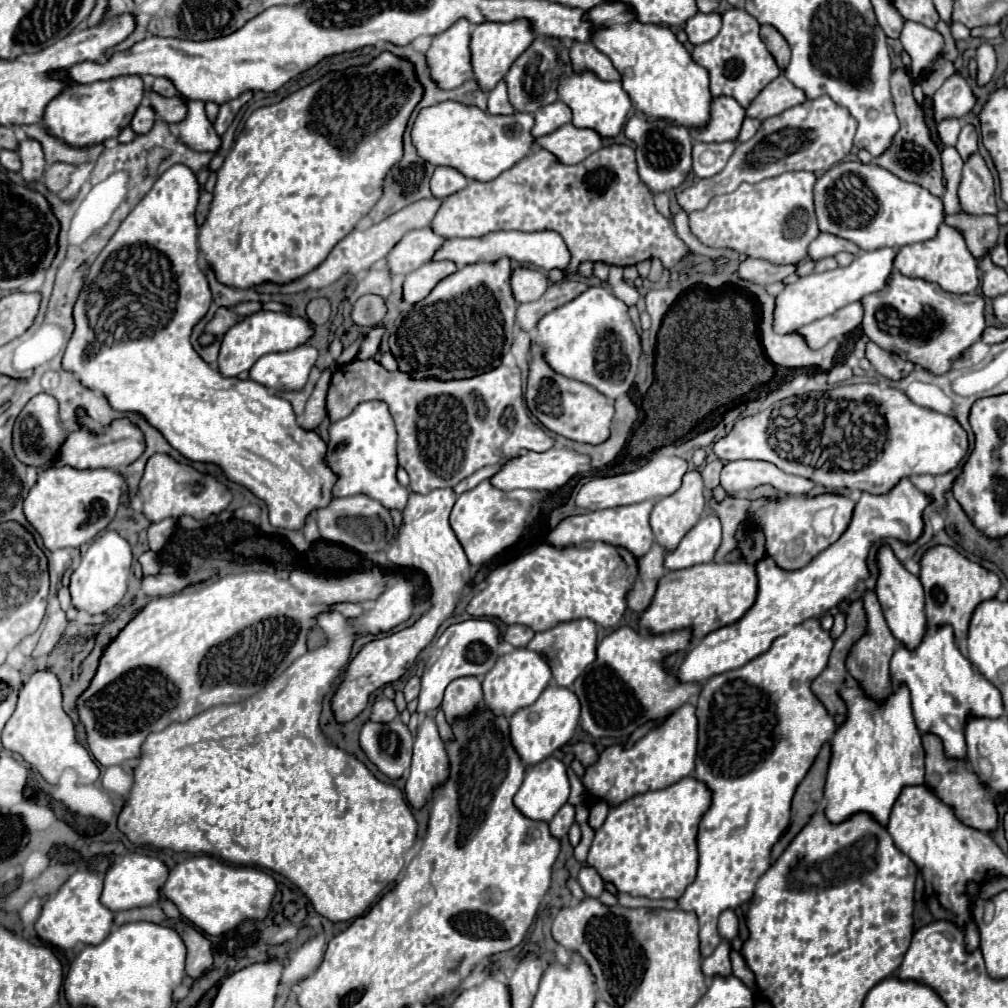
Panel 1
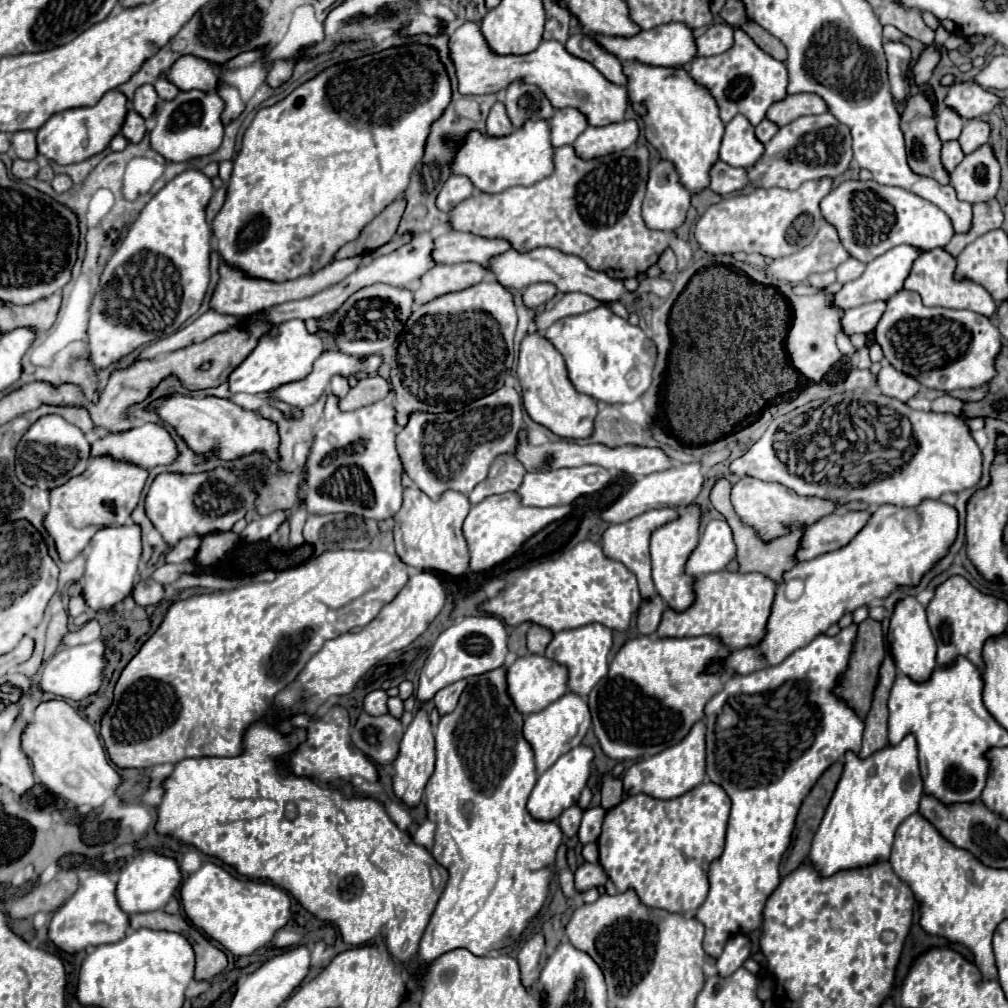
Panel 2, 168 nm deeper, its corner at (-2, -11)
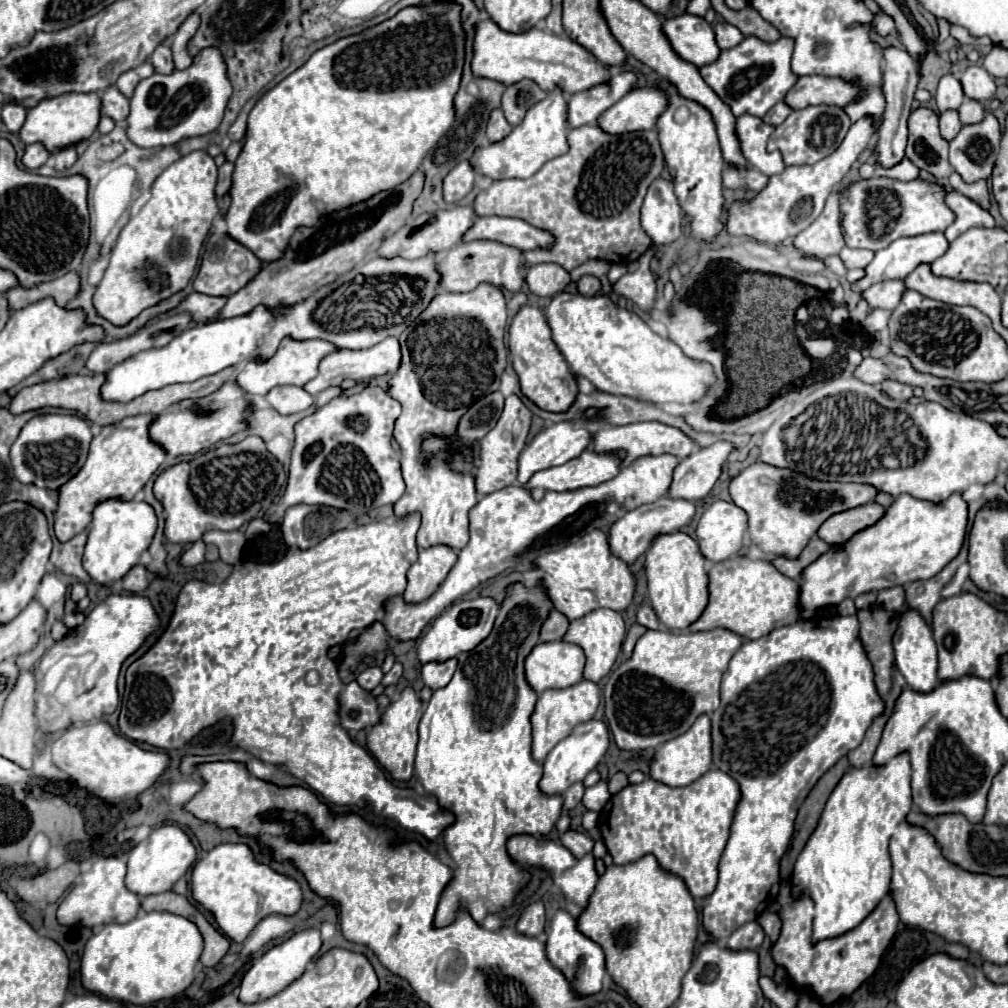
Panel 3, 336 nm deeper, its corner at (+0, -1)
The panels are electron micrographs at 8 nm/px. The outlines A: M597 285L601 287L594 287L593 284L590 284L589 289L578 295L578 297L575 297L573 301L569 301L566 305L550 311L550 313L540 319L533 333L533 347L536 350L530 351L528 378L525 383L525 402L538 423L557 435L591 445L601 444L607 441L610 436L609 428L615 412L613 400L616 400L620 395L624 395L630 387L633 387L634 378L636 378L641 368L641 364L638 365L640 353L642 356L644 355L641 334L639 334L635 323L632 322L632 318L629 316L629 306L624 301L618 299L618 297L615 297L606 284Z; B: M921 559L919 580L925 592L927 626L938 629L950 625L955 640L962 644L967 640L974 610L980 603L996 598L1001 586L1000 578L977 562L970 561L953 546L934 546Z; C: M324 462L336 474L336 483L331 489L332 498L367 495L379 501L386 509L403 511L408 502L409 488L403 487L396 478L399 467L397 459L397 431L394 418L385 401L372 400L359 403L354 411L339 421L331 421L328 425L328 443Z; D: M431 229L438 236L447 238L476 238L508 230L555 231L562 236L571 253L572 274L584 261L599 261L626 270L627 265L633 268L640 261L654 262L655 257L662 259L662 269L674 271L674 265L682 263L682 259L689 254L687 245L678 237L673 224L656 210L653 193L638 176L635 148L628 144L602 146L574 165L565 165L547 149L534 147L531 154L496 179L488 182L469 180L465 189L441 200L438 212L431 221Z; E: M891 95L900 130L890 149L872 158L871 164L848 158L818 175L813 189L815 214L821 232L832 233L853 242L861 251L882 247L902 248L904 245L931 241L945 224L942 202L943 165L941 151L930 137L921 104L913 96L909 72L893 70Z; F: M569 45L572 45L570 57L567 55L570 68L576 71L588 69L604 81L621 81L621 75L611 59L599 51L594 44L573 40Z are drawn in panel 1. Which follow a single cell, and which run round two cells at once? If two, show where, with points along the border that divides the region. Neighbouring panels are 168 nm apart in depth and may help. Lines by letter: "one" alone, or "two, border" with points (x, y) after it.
A: two, border (535, 350), (539, 350), (545, 360), (557, 372), (590, 384), (608, 399), (612, 400)
B: one
C: one
D: one
E: two, border (871, 164), (877, 164), (899, 178), (919, 184), (936, 196), (941, 197)
F: one

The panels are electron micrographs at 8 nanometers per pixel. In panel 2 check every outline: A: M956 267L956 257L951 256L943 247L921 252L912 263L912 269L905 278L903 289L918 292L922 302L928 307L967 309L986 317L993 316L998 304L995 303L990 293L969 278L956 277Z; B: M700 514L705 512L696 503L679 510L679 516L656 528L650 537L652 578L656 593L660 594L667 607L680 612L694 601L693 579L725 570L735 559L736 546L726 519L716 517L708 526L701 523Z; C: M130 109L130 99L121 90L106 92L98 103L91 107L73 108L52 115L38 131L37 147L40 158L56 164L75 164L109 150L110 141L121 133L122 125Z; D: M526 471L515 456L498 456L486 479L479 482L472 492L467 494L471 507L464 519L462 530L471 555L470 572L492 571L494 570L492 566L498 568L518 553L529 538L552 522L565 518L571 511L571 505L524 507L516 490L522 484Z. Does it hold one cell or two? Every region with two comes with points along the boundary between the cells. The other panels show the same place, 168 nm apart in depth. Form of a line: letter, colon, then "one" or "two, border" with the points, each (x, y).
A: one
B: two, border (703, 526), (699, 532), (698, 542), (689, 553), (684, 564), (684, 570), (693, 578)
C: one
D: two, border (515, 491), (494, 493), (471, 505)

